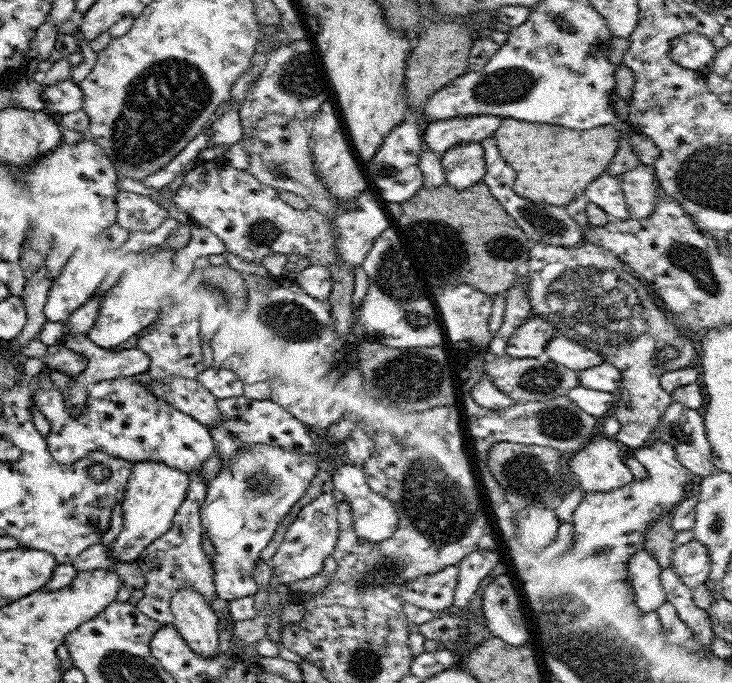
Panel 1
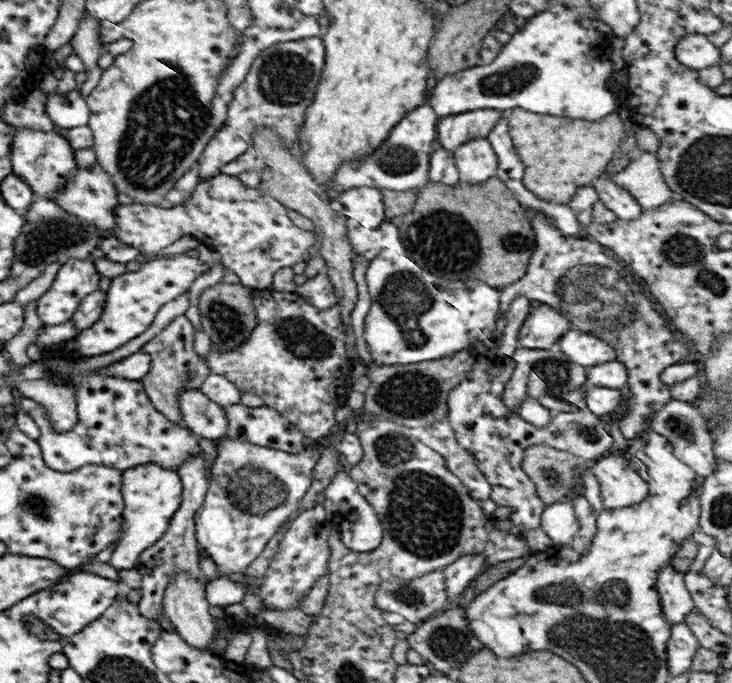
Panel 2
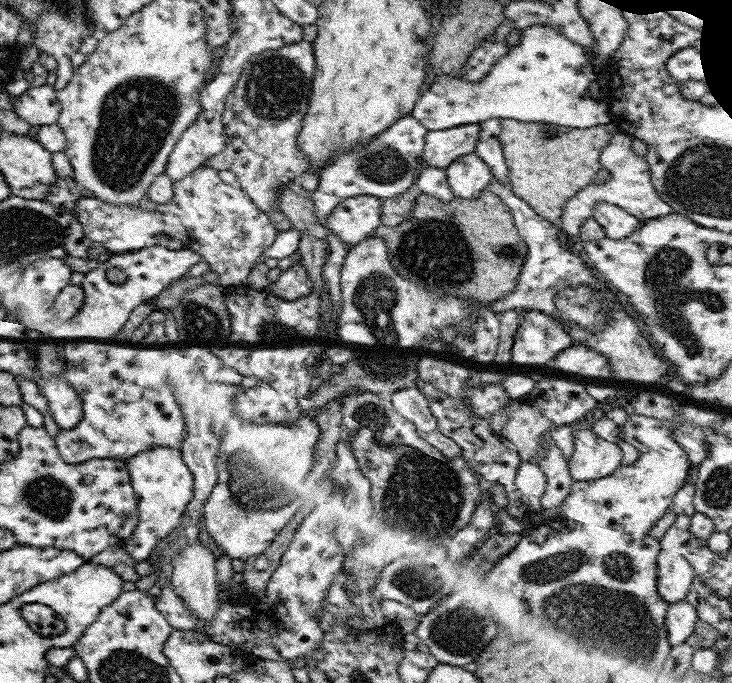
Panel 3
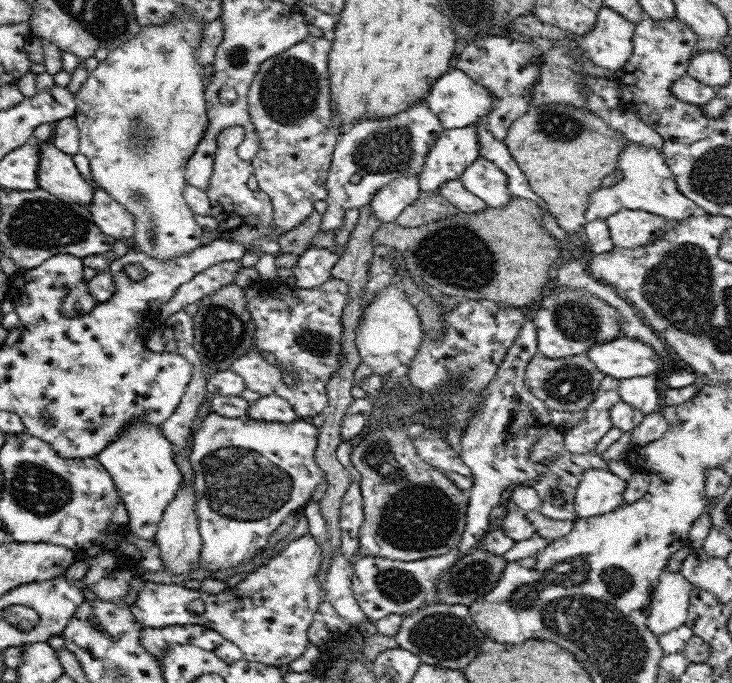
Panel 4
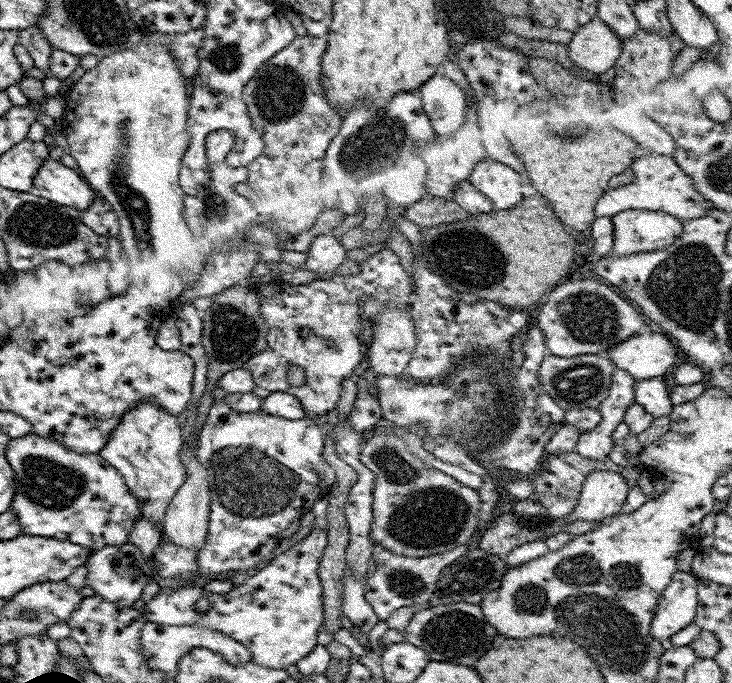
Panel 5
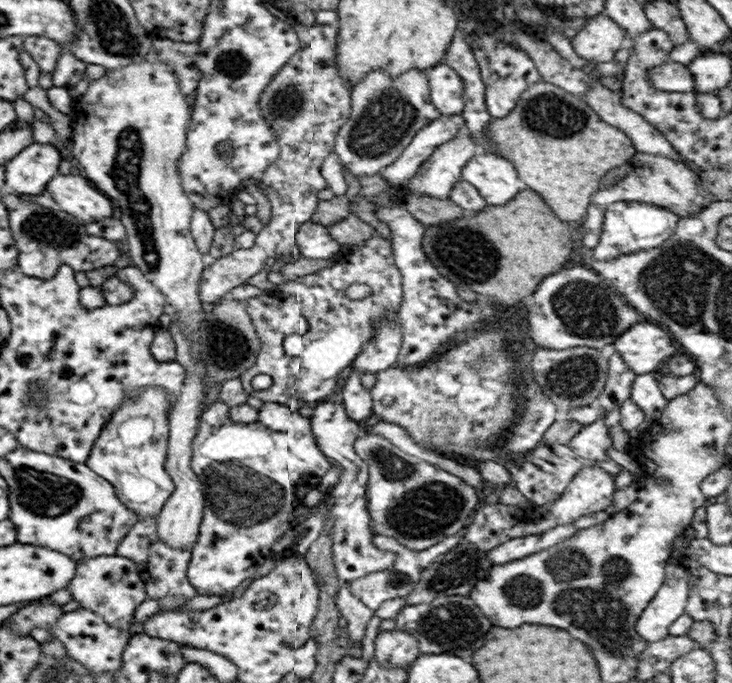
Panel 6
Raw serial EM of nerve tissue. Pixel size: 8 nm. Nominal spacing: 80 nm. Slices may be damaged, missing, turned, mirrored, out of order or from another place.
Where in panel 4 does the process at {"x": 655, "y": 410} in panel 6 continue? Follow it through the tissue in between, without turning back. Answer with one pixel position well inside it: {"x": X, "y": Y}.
{"x": 641, "y": 394}

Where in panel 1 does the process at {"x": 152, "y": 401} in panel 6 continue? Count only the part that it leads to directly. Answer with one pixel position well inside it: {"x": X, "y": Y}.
{"x": 154, "y": 492}

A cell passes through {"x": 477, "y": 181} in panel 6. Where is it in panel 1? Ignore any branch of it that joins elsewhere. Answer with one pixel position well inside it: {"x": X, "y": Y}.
{"x": 463, "y": 165}

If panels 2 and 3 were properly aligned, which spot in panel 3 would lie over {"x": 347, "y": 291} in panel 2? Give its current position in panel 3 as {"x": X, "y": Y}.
{"x": 320, "y": 288}

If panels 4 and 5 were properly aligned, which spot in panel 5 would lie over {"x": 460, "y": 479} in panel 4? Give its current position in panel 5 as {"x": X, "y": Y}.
{"x": 468, "y": 477}

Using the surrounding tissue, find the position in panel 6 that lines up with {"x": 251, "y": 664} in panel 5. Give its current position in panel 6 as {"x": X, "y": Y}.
{"x": 243, "y": 676}

